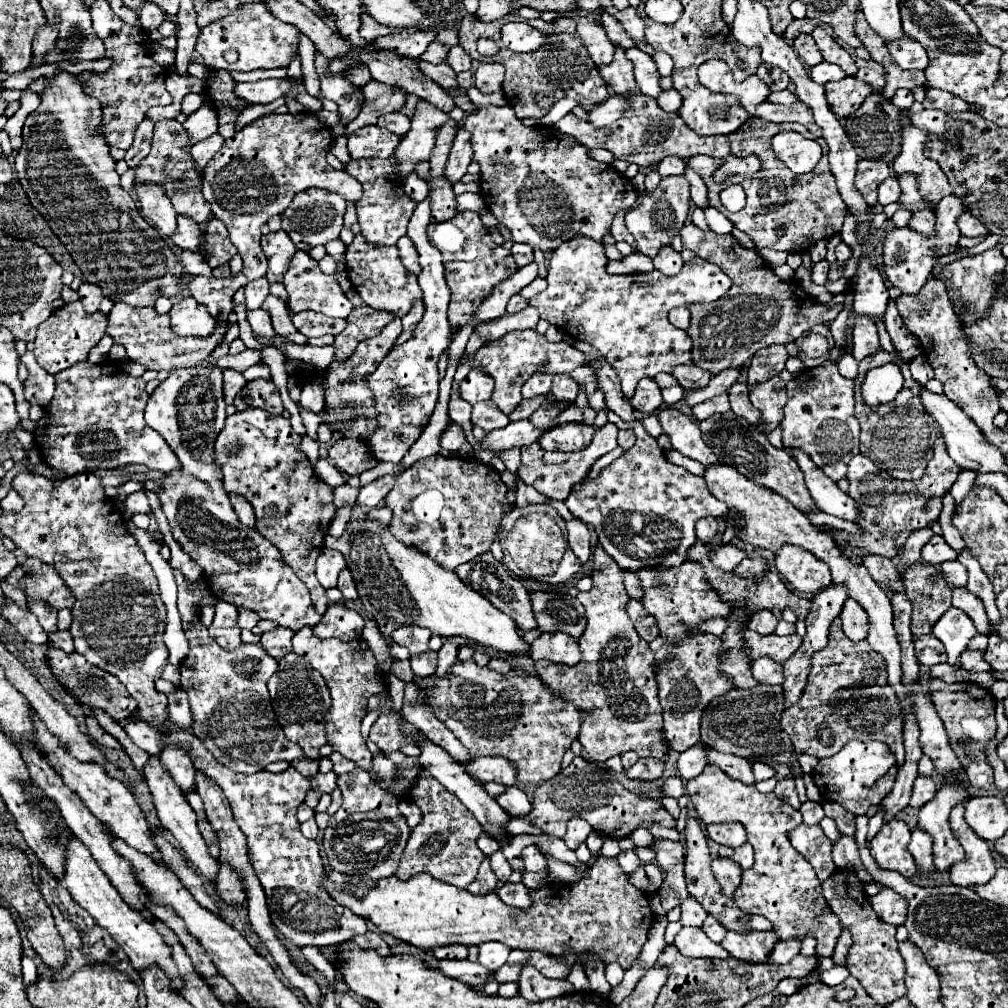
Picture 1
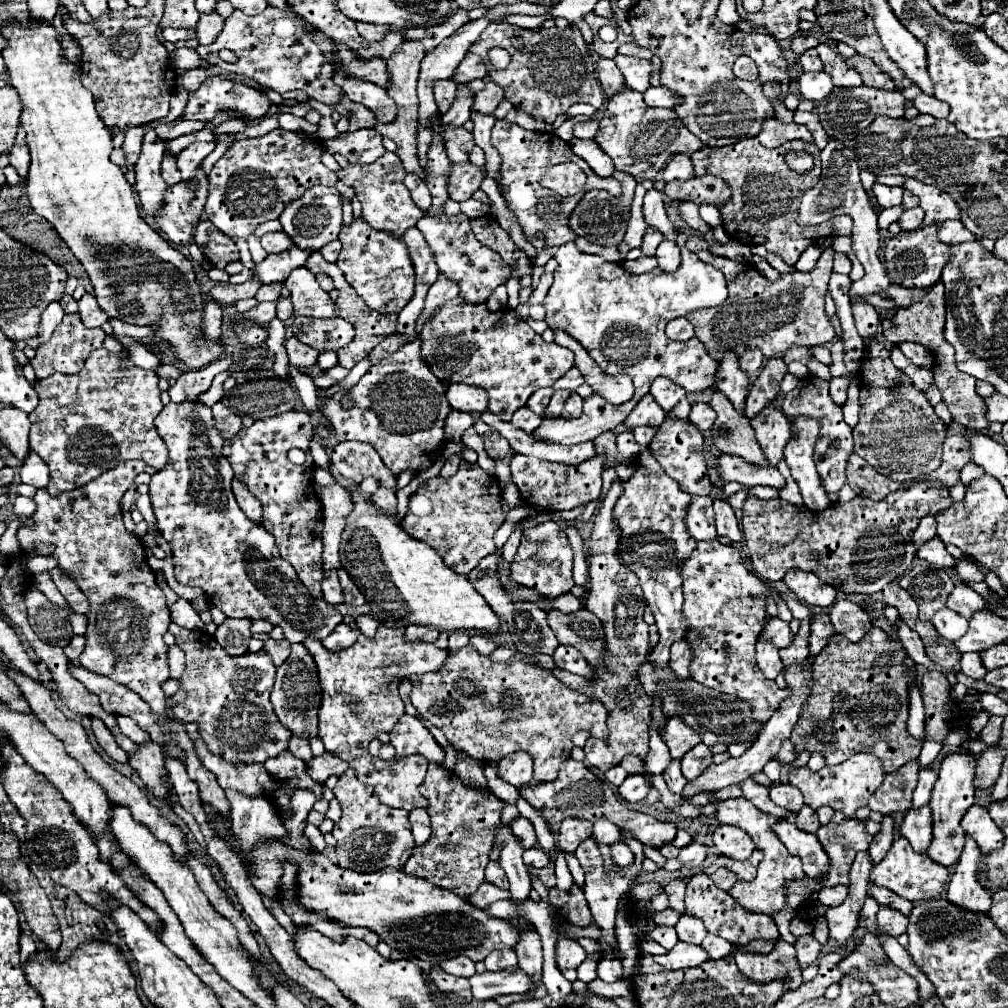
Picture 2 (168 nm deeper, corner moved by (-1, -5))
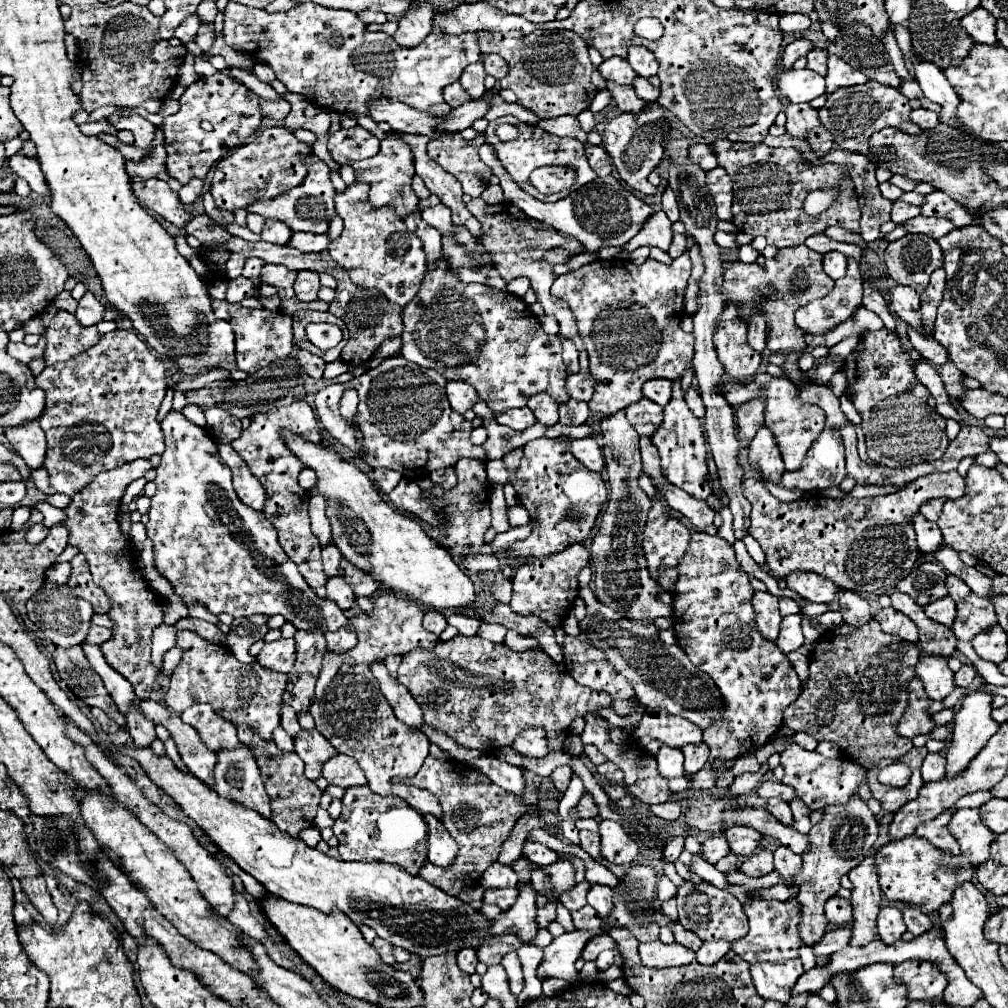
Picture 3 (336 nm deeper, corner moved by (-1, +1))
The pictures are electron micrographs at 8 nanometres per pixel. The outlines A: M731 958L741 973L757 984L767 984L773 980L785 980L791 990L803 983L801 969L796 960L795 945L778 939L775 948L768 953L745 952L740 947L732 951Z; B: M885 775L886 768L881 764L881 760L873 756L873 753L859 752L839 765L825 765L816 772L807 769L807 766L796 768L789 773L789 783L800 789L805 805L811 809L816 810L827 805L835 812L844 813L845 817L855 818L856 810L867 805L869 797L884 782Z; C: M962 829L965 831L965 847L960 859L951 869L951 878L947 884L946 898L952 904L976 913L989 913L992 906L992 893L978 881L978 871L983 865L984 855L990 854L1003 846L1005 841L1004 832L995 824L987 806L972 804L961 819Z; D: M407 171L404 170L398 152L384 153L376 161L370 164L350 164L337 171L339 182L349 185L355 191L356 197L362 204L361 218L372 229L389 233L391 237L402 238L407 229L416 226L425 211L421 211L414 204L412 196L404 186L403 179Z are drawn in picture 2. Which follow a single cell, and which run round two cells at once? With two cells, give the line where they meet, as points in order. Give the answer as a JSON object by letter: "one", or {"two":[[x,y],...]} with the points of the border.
{"A":"one","B":"one","C":{"two":[[965,834],[978,845],[984,854]]},"D":"one"}

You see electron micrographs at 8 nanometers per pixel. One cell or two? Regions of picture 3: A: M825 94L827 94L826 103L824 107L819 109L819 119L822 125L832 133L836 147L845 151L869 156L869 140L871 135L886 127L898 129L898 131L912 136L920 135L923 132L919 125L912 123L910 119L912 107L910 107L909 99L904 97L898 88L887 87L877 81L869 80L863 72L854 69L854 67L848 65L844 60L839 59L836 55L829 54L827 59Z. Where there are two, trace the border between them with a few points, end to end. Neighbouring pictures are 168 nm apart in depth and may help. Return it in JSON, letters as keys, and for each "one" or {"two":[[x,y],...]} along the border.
{"A":{"two":[[868,79],[861,84],[841,87],[827,94]]}}

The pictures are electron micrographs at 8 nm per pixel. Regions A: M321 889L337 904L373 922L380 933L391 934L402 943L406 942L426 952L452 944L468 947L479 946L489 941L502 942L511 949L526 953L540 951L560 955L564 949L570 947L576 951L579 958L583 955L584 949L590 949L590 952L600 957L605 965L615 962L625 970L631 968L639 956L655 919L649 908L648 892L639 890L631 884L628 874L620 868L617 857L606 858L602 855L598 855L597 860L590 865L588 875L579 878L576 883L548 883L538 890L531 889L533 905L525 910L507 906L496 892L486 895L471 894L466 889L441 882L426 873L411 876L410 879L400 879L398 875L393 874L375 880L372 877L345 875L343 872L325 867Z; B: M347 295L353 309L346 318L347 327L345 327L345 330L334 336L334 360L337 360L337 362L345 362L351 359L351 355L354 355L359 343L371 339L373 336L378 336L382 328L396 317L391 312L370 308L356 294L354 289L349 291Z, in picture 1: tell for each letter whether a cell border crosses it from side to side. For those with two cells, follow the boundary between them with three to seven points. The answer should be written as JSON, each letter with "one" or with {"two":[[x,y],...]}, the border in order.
{"A":"one","B":"one"}

